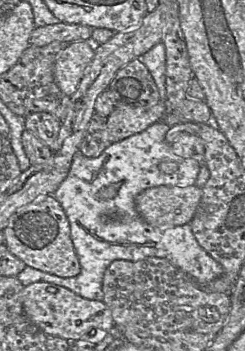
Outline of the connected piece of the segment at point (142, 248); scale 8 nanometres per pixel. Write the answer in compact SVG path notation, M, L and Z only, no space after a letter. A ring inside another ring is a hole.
M160 120L142 132L109 145L98 157L89 158L80 152L74 156L67 177L53 195L61 204L69 220L71 239L80 262L81 271L75 277L64 278L26 266L17 275L24 286L40 281L51 282L65 287L83 298L102 301L104 273L113 261L128 260L137 262L149 257L169 260L176 267L188 273L199 285L206 284L221 275L222 266L199 245L190 224L154 226L145 222L136 210L135 198L147 188L189 186L196 183L202 164L194 159L183 158L173 153L171 144L165 139L169 127L163 120ZM166 161L175 161L178 164L177 170L169 174L164 173L160 168L160 164Z

